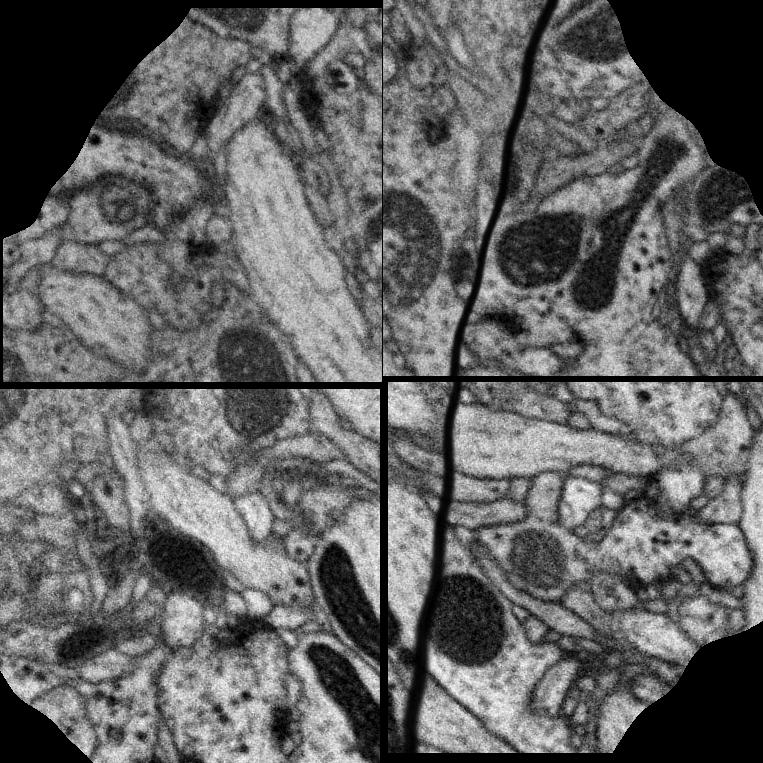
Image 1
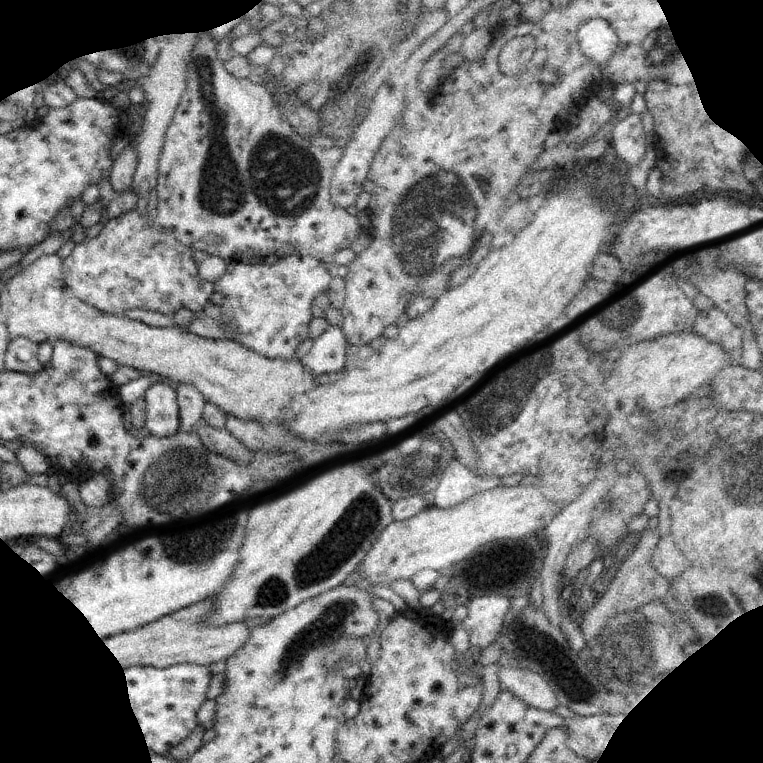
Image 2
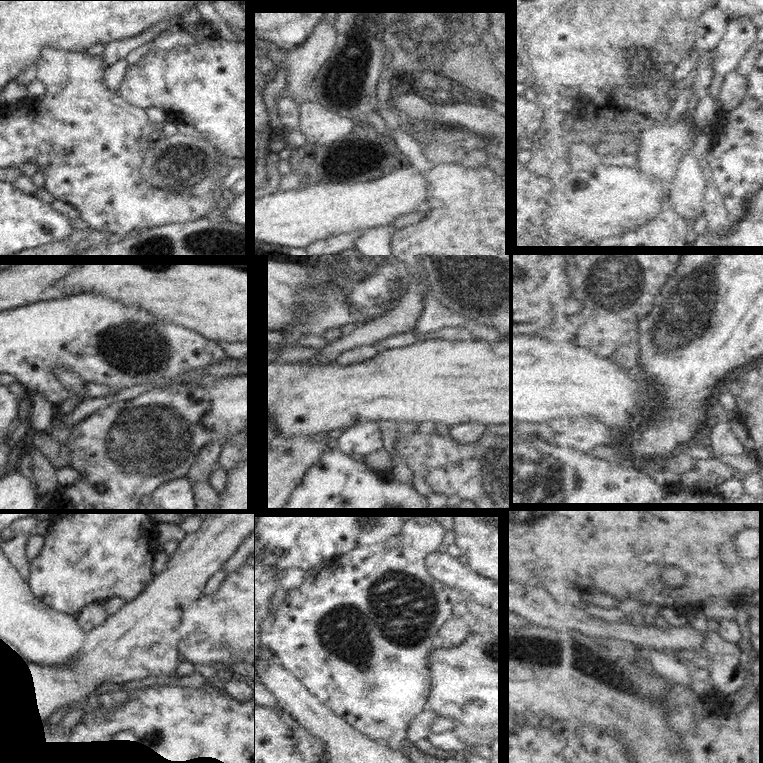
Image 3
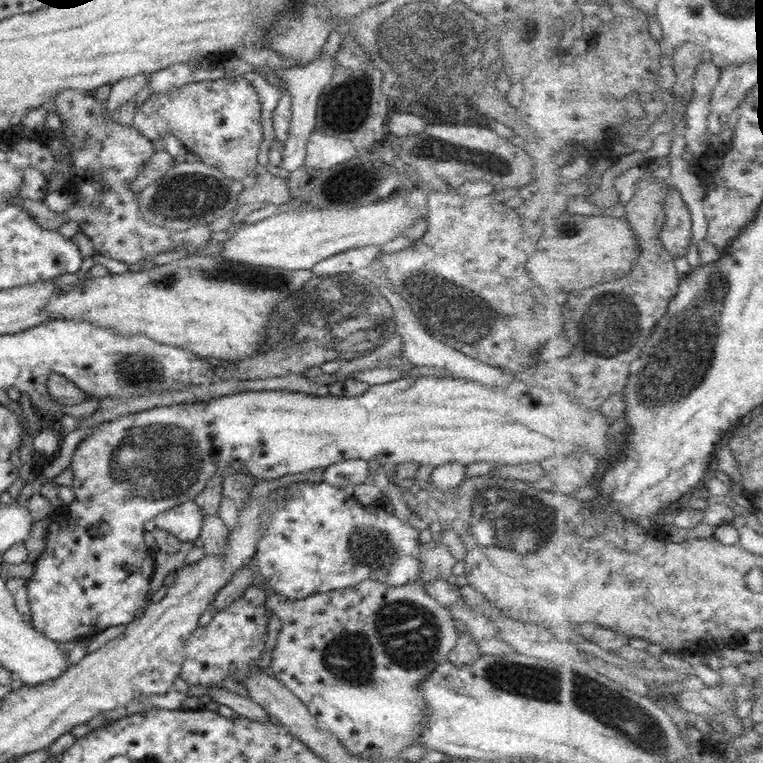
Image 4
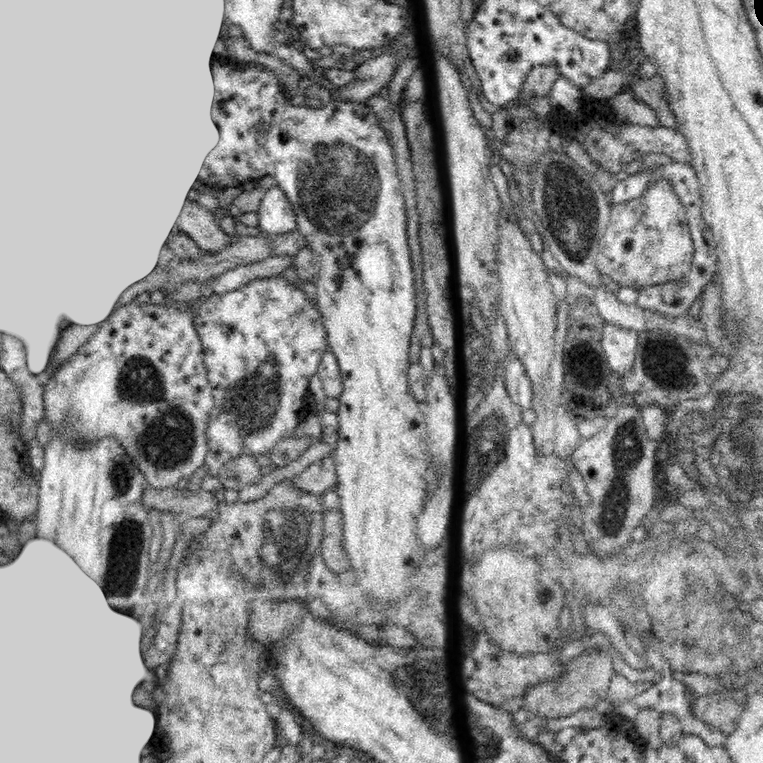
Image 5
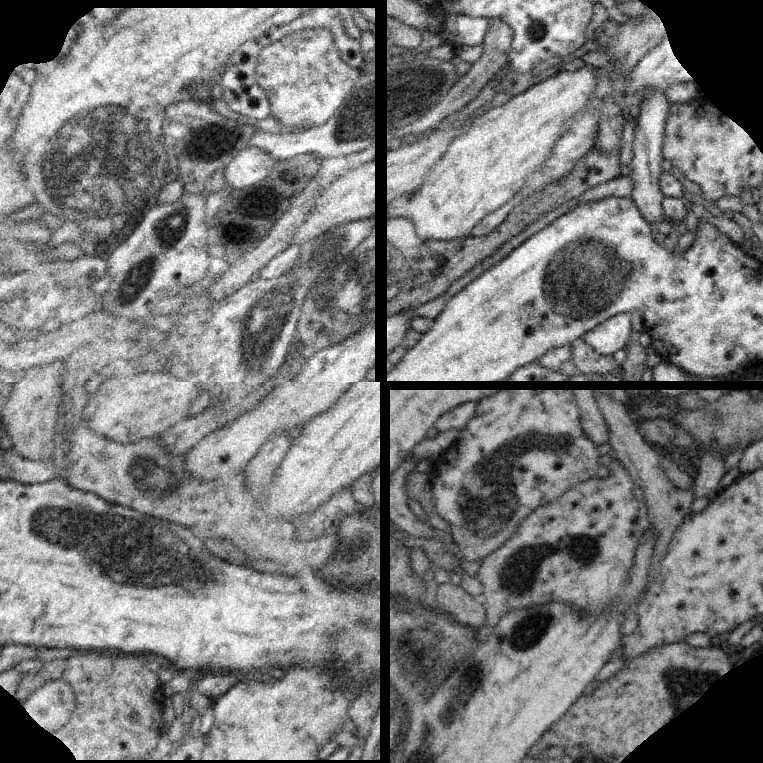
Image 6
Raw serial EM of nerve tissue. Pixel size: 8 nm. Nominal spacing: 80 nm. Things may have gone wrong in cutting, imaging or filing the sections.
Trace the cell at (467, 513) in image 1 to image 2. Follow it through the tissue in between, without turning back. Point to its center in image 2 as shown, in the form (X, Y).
(220, 442)

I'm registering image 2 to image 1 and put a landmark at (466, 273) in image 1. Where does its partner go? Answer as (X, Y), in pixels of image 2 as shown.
(361, 227)

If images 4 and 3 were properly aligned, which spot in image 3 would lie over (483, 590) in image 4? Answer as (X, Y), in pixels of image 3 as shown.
(476, 562)

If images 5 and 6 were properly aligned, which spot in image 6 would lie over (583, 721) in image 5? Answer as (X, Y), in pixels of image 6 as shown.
(1, 440)

